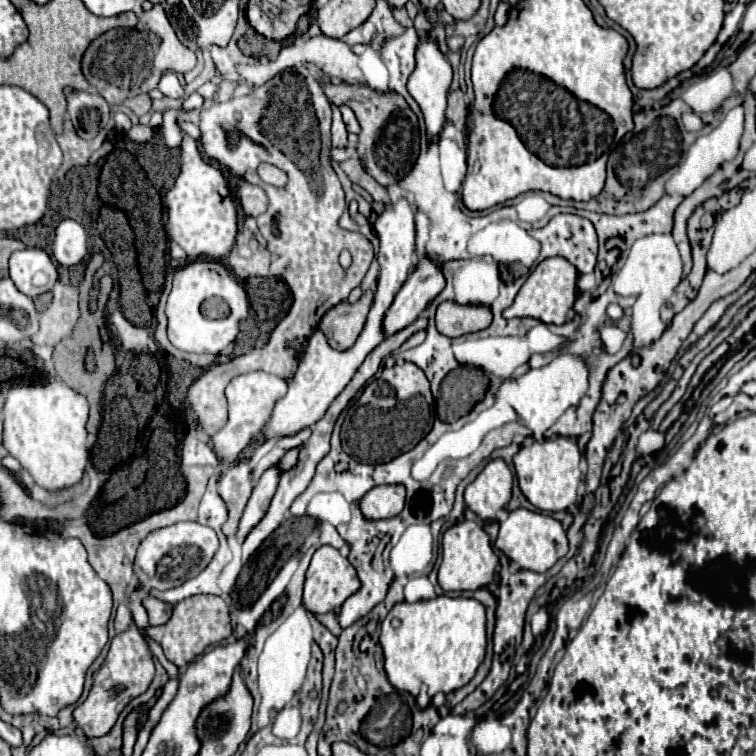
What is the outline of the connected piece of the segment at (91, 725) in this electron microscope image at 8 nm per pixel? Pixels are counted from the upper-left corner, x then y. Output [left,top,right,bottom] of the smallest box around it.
[73,626,155,740]

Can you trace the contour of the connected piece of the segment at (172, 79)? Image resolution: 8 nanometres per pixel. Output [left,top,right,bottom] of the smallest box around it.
[157,72,183,98]

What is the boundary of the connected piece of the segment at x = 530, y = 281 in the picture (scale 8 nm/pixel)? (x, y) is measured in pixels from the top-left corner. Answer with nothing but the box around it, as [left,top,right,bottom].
[503,258,579,324]

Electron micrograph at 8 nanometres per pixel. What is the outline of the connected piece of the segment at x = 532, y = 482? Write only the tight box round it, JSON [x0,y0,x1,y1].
[513,436,583,512]

